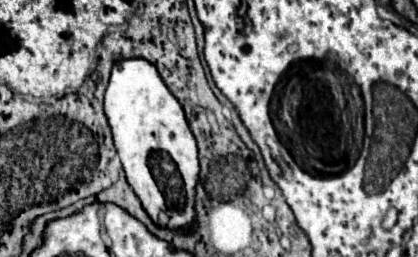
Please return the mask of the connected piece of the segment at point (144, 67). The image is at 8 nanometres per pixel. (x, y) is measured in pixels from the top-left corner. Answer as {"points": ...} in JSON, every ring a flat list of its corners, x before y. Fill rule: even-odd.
{"points":[[142,58,116,62,106,88,104,110,126,180,140,198,146,214,162,228,192,234,198,224,194,208,200,172,196,140,180,102,166,88,158,70]]}

